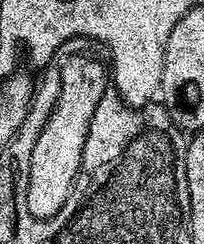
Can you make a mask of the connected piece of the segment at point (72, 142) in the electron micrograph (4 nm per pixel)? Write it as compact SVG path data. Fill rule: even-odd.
M69 55L59 63L61 72L58 103L43 125L43 131L35 144L31 155L28 175L27 209L36 219L50 219L59 213L73 190L73 184L82 174L84 142L87 141L88 129L95 109L103 97L105 88L110 86L110 72L97 59L89 55Z

